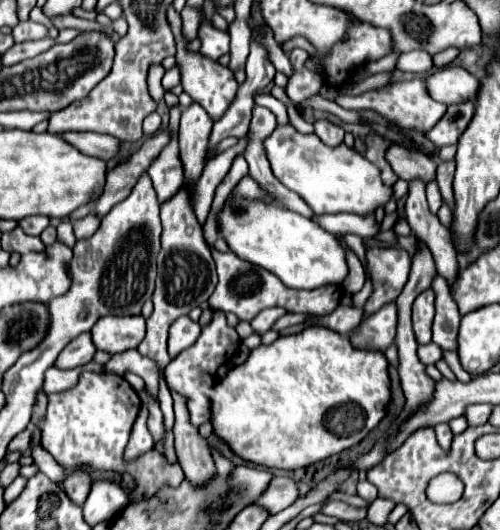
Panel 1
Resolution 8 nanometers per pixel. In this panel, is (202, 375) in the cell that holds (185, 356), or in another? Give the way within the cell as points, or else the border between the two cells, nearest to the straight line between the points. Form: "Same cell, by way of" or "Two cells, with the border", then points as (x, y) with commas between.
Same cell, by way of (185, 367)

